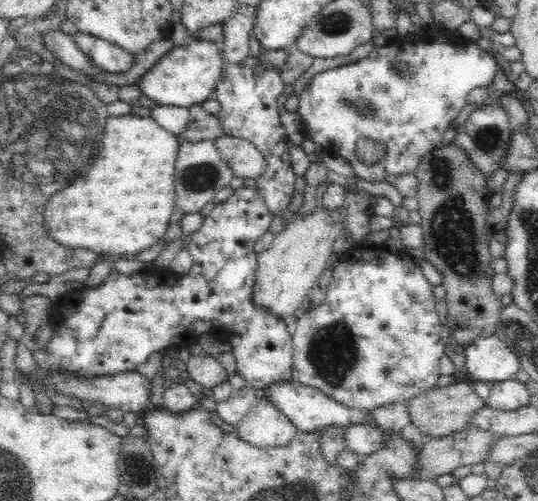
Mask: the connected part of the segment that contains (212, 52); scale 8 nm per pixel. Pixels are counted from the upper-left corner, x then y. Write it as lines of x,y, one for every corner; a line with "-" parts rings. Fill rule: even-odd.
194,39
175,46
159,59
137,83
144,96
162,105
190,107
202,104
215,93
216,84
221,80
223,49
219,39

